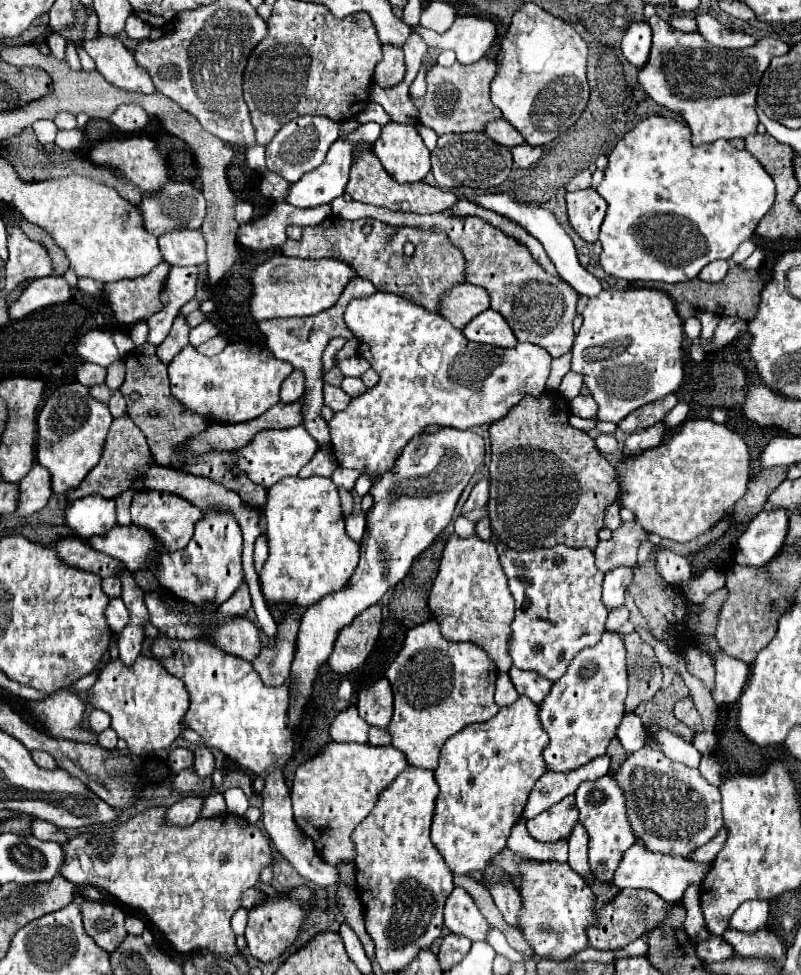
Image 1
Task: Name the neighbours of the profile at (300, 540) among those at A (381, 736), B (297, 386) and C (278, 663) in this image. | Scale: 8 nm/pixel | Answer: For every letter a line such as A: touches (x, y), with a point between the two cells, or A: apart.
A: apart
B: apart
C: touches (298, 606)

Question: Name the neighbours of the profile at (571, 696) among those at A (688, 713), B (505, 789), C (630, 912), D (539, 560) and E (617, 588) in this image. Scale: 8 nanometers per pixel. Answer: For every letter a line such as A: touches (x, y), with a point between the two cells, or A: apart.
A: apart
B: touches (547, 736)
C: apart
D: touches (576, 654)
E: apart

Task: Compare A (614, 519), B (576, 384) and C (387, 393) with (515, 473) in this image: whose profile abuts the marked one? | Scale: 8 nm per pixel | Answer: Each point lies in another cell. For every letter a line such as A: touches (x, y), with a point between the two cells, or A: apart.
A: touches (605, 511)
B: touches (562, 396)
C: touches (516, 404)

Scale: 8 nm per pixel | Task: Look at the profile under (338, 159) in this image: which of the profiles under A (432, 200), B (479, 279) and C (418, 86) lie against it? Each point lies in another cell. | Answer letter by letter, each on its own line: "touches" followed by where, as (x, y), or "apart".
A: touches (348, 176)
B: touches (335, 197)
C: apart

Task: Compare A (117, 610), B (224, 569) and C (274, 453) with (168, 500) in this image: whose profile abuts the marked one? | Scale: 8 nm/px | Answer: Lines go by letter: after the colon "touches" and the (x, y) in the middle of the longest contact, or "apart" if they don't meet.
A: apart
B: touches (189, 539)
C: apart

